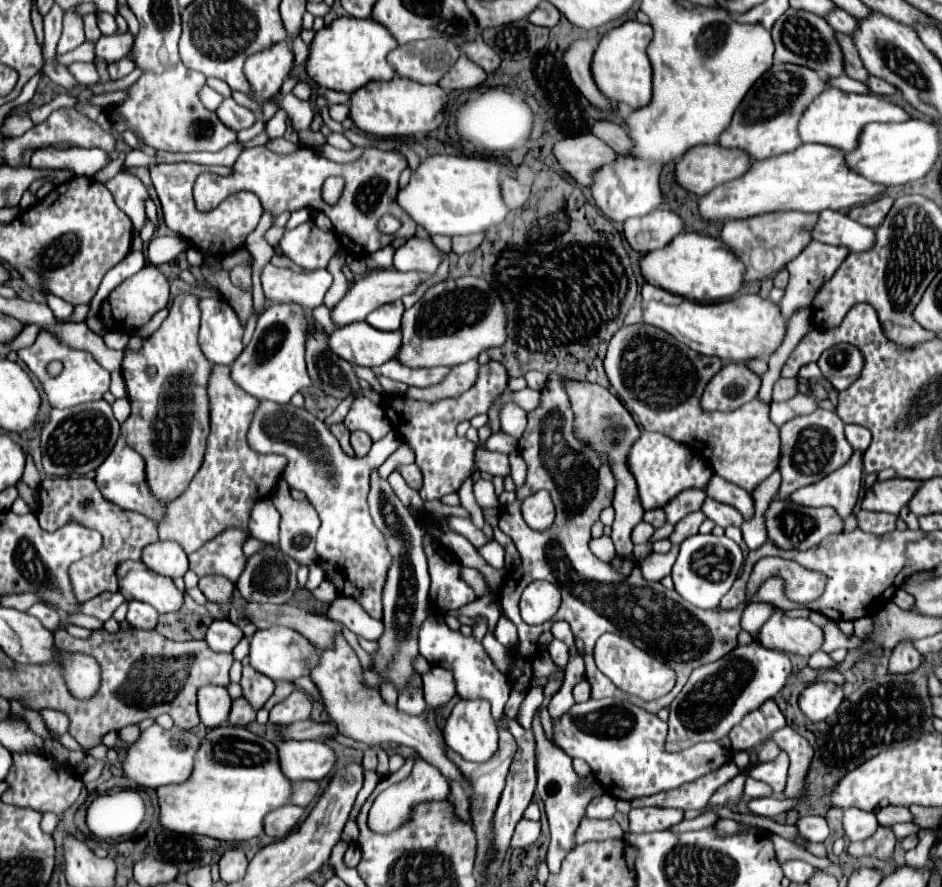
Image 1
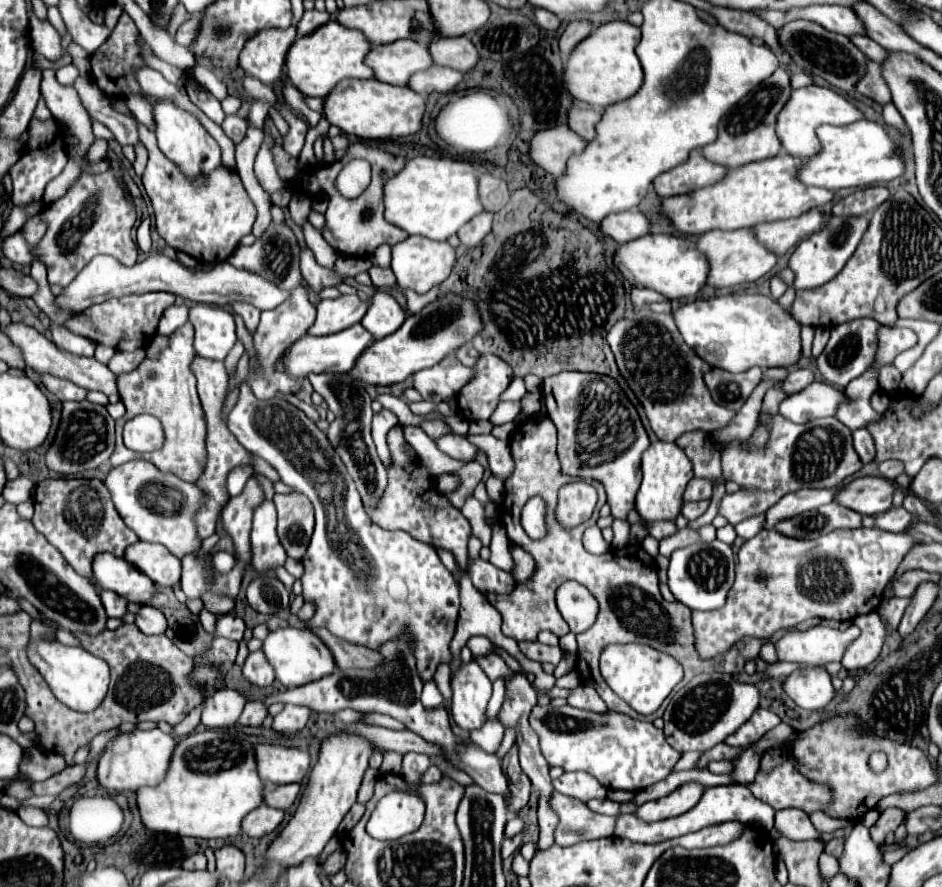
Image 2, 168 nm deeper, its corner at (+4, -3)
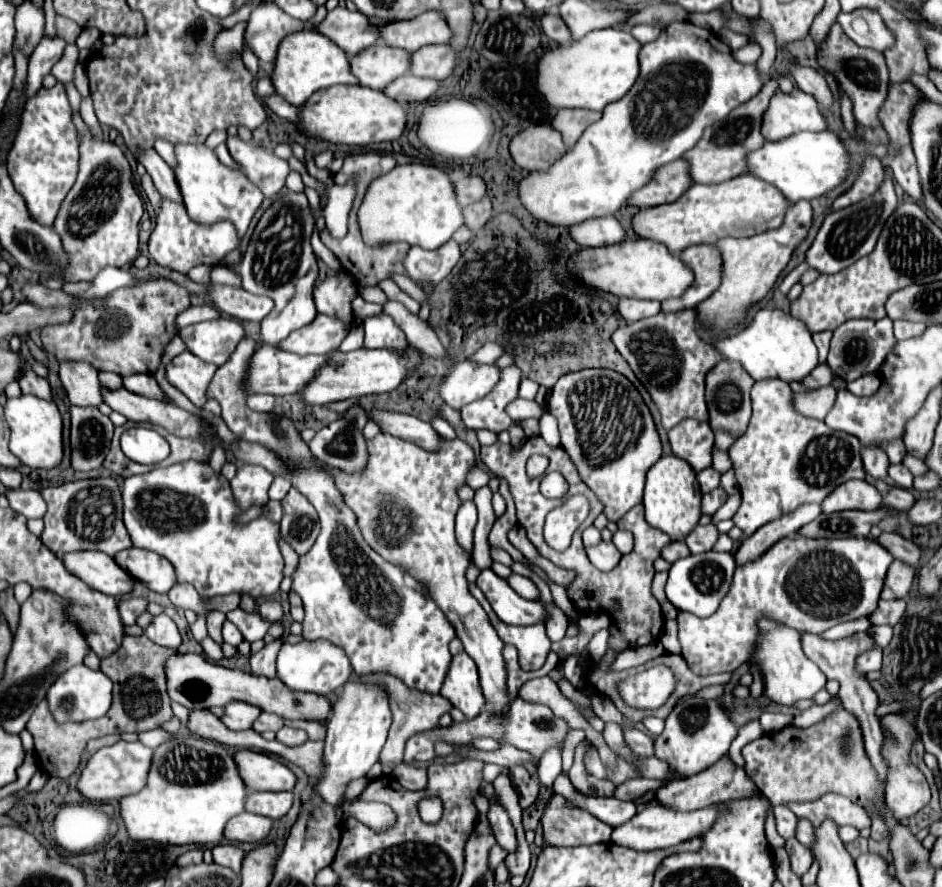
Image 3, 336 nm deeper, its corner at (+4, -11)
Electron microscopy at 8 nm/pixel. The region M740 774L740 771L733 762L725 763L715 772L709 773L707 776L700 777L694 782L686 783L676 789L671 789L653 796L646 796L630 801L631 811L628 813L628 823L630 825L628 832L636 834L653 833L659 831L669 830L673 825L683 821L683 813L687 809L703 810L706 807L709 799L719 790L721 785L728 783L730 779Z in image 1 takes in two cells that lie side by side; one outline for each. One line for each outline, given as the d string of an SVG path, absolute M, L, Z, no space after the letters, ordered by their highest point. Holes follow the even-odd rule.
M733 762L725 763L715 772L700 777L694 782L686 783L676 789L671 789L653 796L646 796L630 801L632 808L641 807L663 807L683 810L703 810L709 799L719 790L721 785L728 783L730 779L740 774Z
M663 807L632 808L628 813L628 832L636 834L653 833L669 830L683 821L683 809Z

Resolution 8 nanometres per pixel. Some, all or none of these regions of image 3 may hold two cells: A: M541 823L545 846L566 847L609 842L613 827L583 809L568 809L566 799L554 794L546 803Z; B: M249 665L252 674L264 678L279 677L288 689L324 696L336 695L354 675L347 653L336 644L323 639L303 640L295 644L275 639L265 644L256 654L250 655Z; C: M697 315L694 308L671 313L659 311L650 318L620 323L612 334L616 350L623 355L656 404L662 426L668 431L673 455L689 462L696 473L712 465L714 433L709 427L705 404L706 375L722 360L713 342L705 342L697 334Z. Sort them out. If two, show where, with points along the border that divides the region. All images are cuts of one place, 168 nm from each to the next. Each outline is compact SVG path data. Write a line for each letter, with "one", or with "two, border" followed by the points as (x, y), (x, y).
A: one
B: two, border (284, 642), (279, 647), (276, 655), (276, 676)
C: two, border (707, 422), (687, 417), (679, 421), (668, 431)

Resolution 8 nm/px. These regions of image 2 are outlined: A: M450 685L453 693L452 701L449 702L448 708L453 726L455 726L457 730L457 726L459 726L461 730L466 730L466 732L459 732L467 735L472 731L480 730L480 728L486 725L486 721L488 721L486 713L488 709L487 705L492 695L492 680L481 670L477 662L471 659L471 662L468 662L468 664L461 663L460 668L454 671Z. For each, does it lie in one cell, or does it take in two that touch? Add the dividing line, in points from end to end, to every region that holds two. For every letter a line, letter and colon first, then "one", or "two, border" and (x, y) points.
A: one

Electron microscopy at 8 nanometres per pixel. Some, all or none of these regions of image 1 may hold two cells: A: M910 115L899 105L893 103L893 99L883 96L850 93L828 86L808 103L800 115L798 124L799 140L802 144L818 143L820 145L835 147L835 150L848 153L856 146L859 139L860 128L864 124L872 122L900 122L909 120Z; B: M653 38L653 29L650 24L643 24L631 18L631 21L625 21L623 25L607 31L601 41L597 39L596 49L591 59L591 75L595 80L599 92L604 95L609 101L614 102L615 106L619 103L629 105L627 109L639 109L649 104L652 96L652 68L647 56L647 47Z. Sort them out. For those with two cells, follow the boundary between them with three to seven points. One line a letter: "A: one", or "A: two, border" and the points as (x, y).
A: one
B: one

